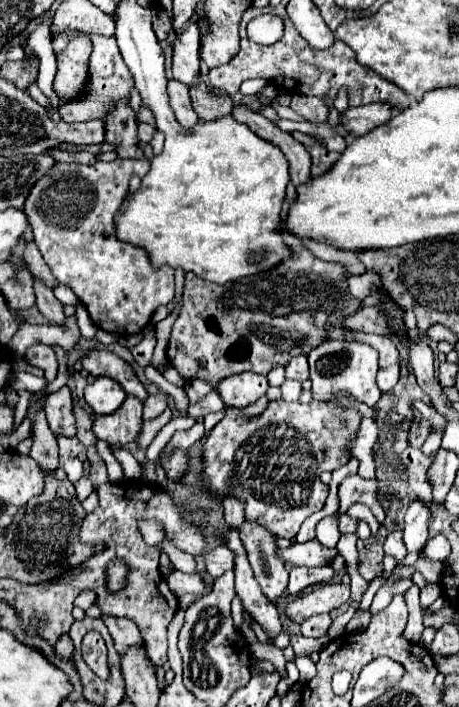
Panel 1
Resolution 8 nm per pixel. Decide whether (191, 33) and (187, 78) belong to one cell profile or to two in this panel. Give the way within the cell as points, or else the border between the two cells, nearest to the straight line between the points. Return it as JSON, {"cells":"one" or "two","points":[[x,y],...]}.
{"cells":"one","points":[[191,56]]}

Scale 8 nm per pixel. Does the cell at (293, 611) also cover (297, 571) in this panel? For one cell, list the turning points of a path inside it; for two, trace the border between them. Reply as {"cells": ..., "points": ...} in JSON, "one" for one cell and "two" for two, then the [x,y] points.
{"cells":"two","points":[[295,595],[303,593],[303,591],[311,587],[315,587],[315,585],[331,581]]}

